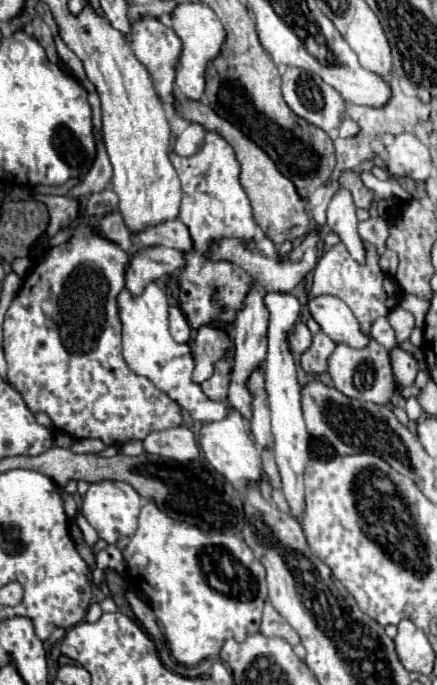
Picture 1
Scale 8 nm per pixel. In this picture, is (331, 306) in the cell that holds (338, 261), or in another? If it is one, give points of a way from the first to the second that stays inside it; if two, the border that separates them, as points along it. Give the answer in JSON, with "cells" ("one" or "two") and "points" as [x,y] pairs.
{"cells":"two","points":[[310,296],[333,295],[339,297],[358,318],[362,331],[369,334]]}

